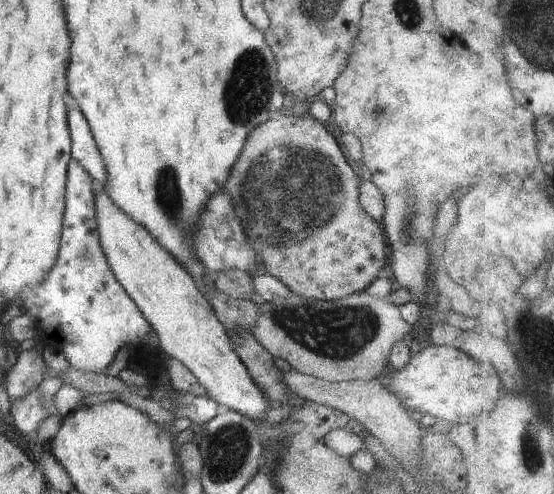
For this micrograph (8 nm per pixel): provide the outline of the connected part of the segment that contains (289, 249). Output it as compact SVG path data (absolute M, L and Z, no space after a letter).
M274 115L250 132L241 152L222 193L232 198L248 245L263 263L263 270L307 300L334 301L365 292L387 264L386 236L380 222L362 207L360 180L322 122L309 115Z

